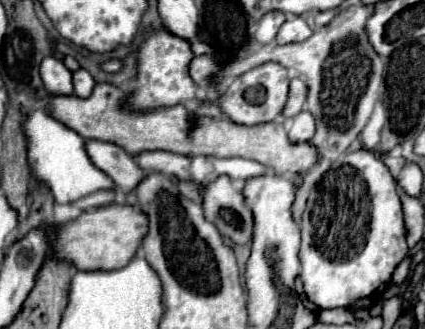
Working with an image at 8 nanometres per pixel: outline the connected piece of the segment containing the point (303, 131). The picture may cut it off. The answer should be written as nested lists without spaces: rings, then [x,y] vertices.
[[[300,112],[298,116],[294,116],[294,124],[288,132],[292,144],[310,142],[312,136],[314,136],[314,116],[310,112]]]

